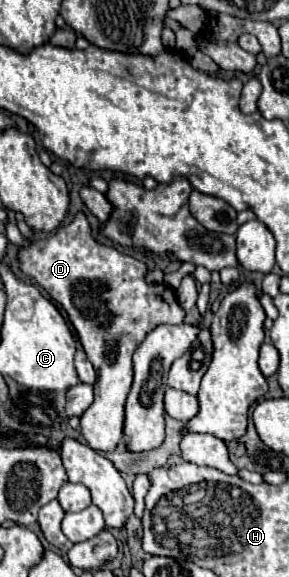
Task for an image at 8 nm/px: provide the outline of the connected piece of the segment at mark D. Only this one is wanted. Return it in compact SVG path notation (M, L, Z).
M82 211L68 225L60 225L54 235L30 239L28 247L18 247L18 263L68 313L88 361L98 371L94 403L80 417L80 431L92 449L114 451L122 439L122 417L132 385L134 351L158 325L184 323L186 313L178 303L176 291L166 283L146 281L146 263L98 243Z

